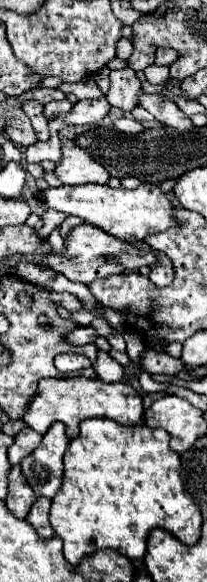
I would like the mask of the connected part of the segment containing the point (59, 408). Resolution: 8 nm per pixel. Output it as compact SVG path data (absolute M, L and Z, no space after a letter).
M83 377L41 379L37 395L29 403L29 407L23 415L23 421L41 435L47 433L51 423L61 421L67 427L67 435L71 439L77 439L79 423L83 419L107 417L119 425L131 427L131 425L137 425L143 421L143 411L145 411L145 407L143 407L141 393L135 391L129 383L105 383L101 379L83 379Z

